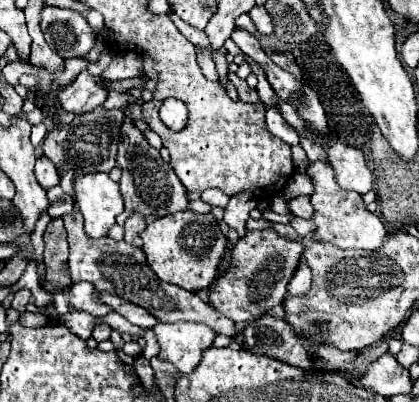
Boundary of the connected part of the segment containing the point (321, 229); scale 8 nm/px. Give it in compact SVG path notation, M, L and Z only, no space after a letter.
M319 160L319 162L309 162L307 164L307 176L313 182L313 194L311 194L311 204L315 208L313 218L303 220L297 218L295 214L289 212L286 200L282 193L276 194L271 198L271 209L280 215L291 216L291 226L297 230L301 238L311 238L323 244L333 244L339 248L361 248L361 250L377 250L385 236L387 228L381 222L379 216L367 210L363 198L353 192L353 190L343 190L335 182L335 168L329 160Z

